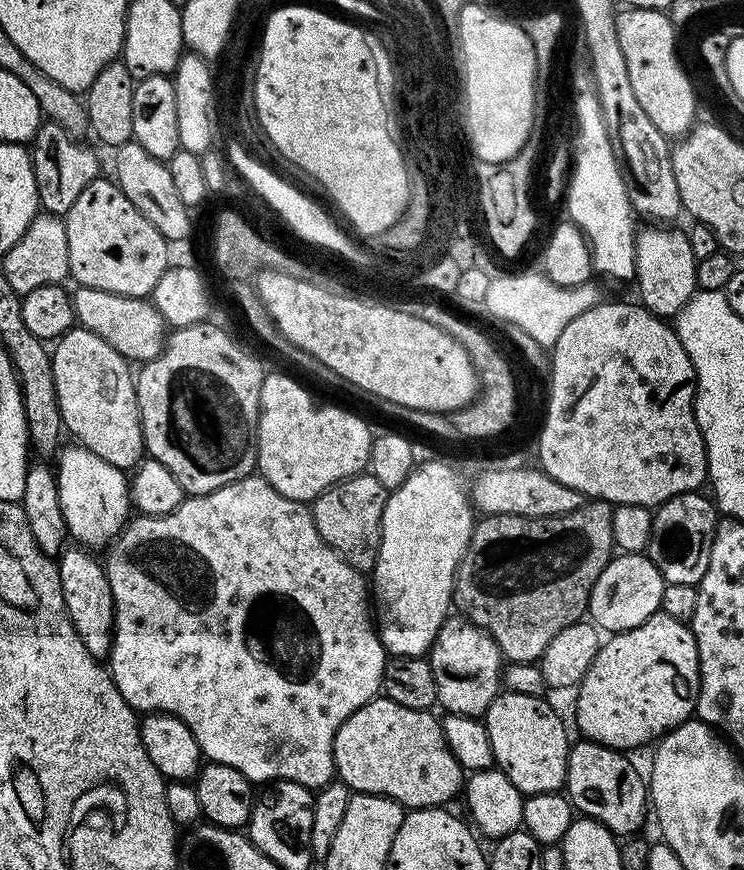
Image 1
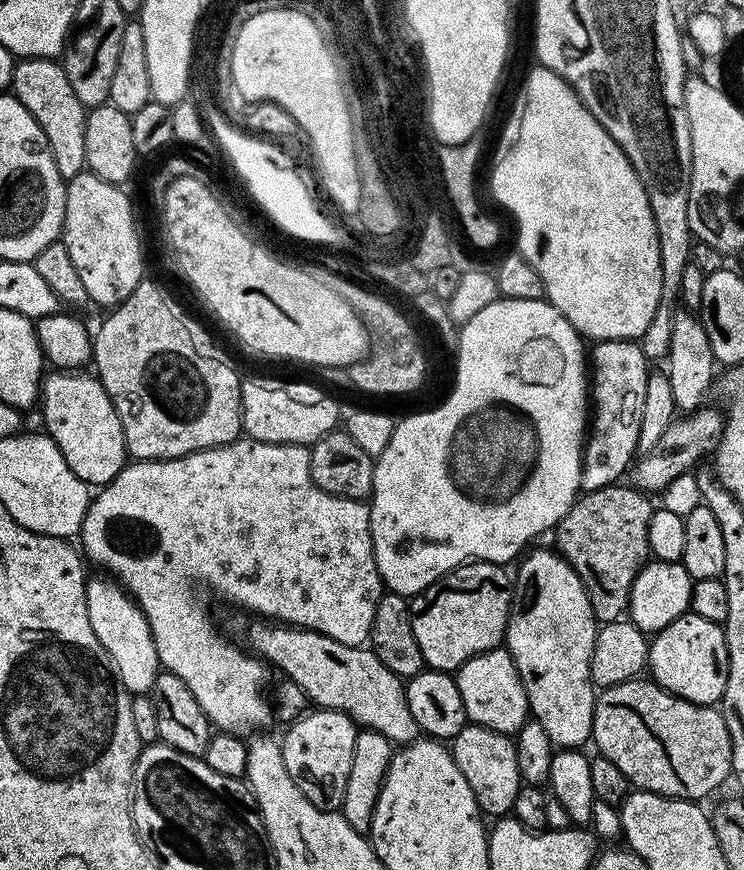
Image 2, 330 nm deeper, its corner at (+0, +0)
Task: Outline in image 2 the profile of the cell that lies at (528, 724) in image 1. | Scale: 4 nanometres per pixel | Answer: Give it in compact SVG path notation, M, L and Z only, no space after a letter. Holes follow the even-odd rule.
M507 647L491 648L489 652L470 658L454 673L458 694L462 694L462 706L466 706L469 721L481 724L495 732L515 734L530 719L526 690L514 666L514 658Z

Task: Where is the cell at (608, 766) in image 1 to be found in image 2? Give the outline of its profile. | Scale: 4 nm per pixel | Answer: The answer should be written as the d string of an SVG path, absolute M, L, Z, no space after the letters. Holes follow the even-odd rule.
M553 549L529 551L521 566L514 572L512 607L508 614L508 629L504 632L504 644L518 666L522 686L526 690L531 719L546 730L546 738L560 750L580 750L592 738L594 706L598 695L590 674L590 658L594 650L598 621L590 606L588 592L580 575L572 565Z

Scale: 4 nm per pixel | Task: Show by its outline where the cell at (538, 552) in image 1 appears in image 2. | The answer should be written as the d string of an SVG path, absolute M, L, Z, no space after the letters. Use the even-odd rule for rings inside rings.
M624 482L611 484L602 490L584 492L554 529L555 551L563 556L580 575L580 581L584 583L584 588L588 592L590 606L594 610L597 621L619 620L627 613L628 595L634 578L640 573L641 568L649 563L648 527L654 504L647 499L651 500L641 489L635 486L627 488Z

